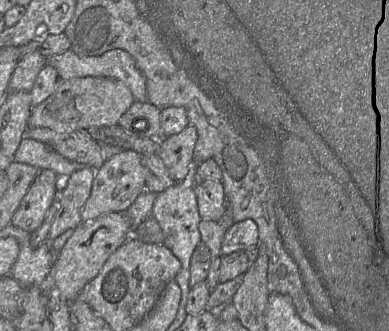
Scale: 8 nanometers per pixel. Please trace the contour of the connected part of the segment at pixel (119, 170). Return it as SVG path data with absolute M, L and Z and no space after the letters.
M122 149L96 169L91 194L82 209L82 222L103 214L126 212L129 209L138 196L146 190L146 172L141 158L142 155L134 150Z

